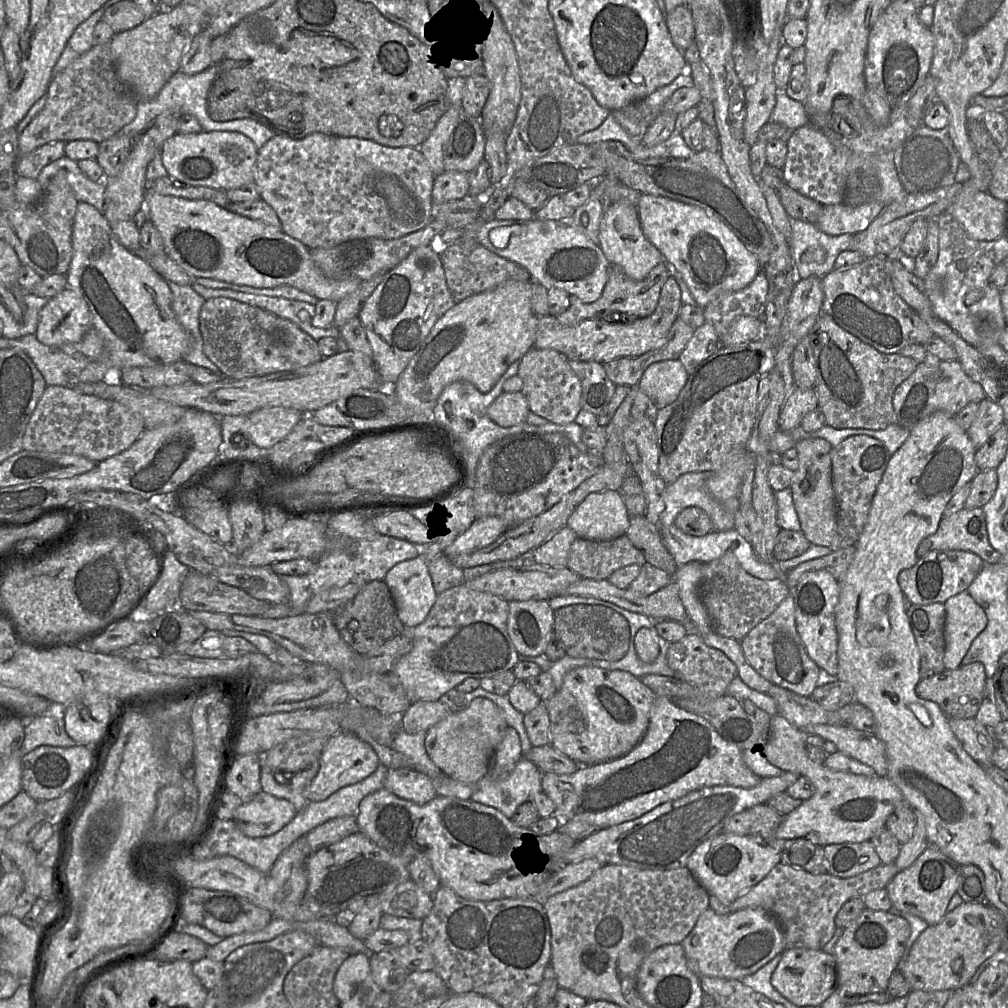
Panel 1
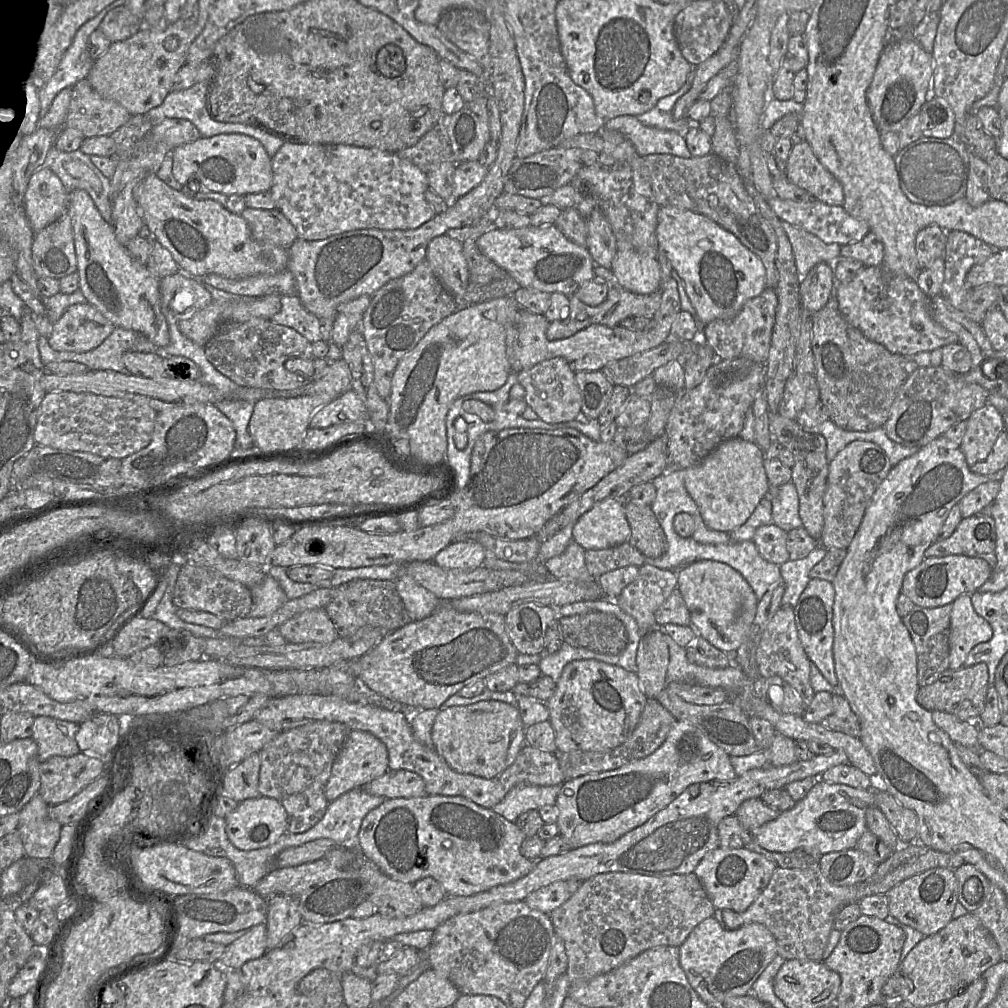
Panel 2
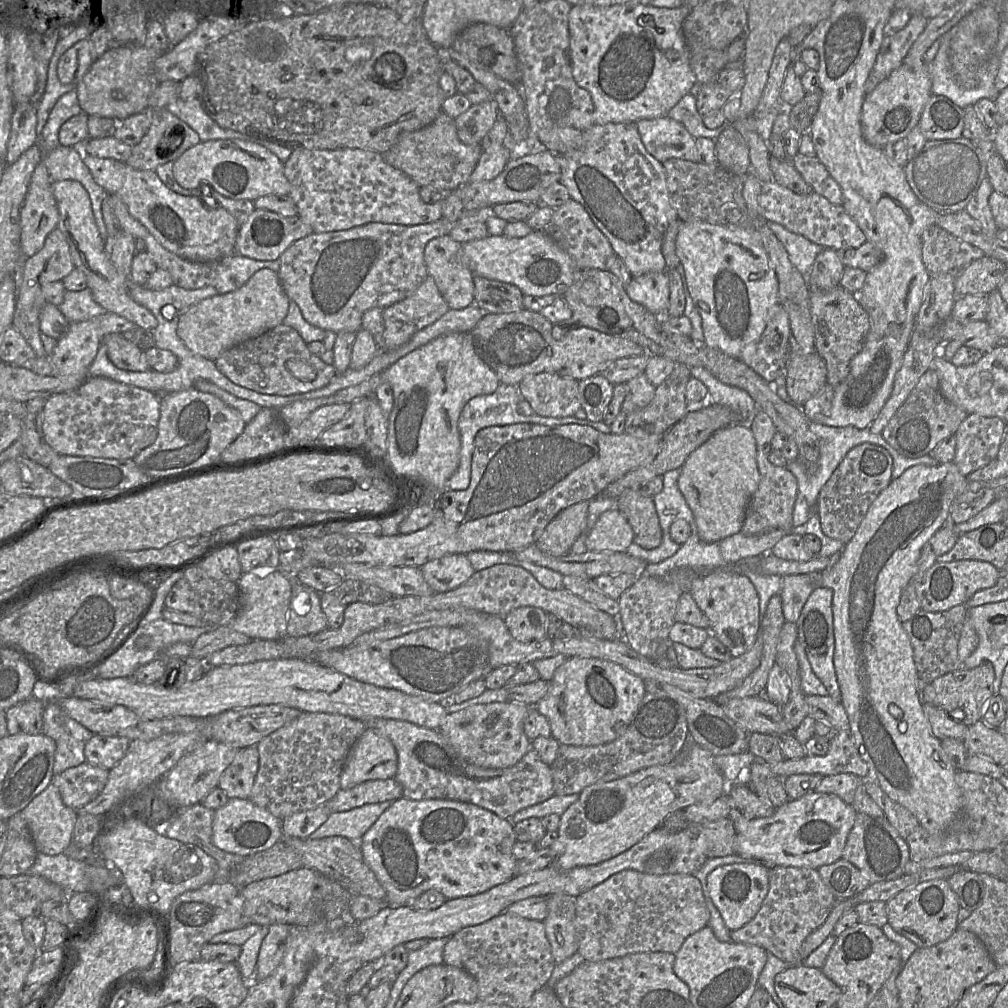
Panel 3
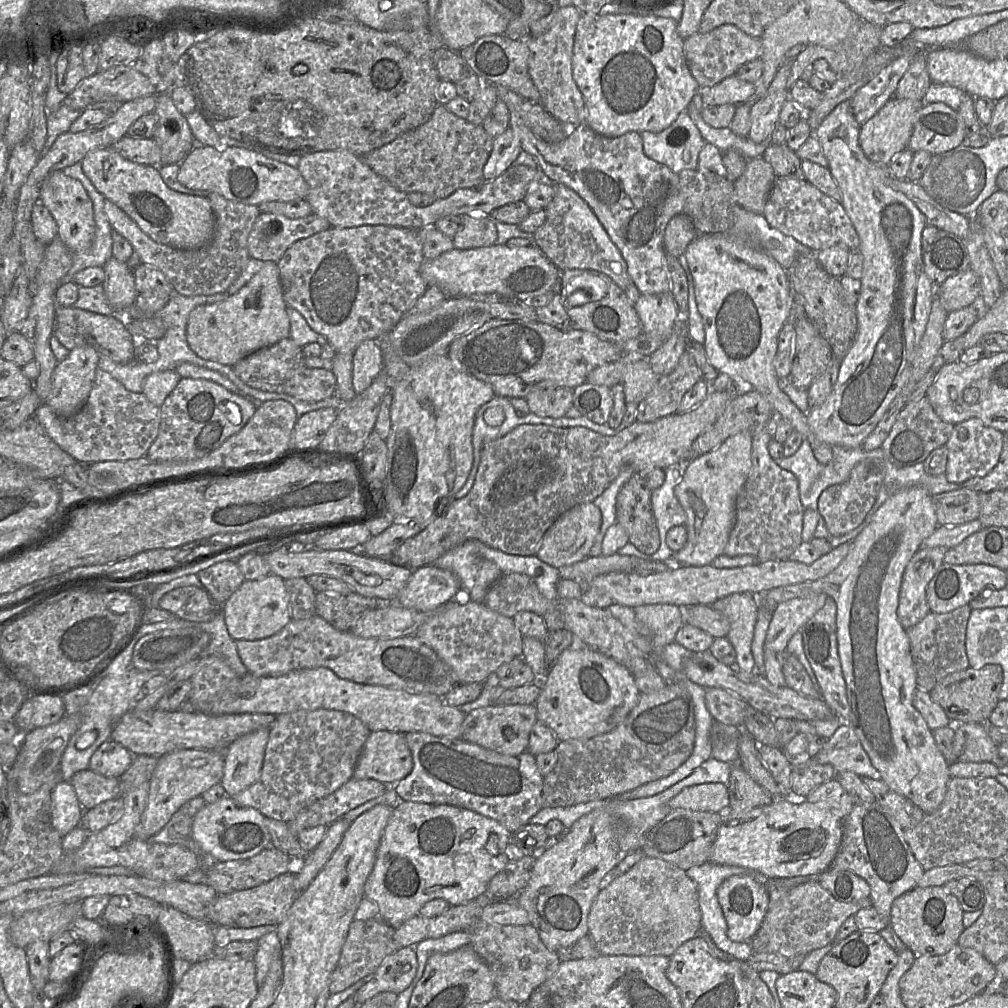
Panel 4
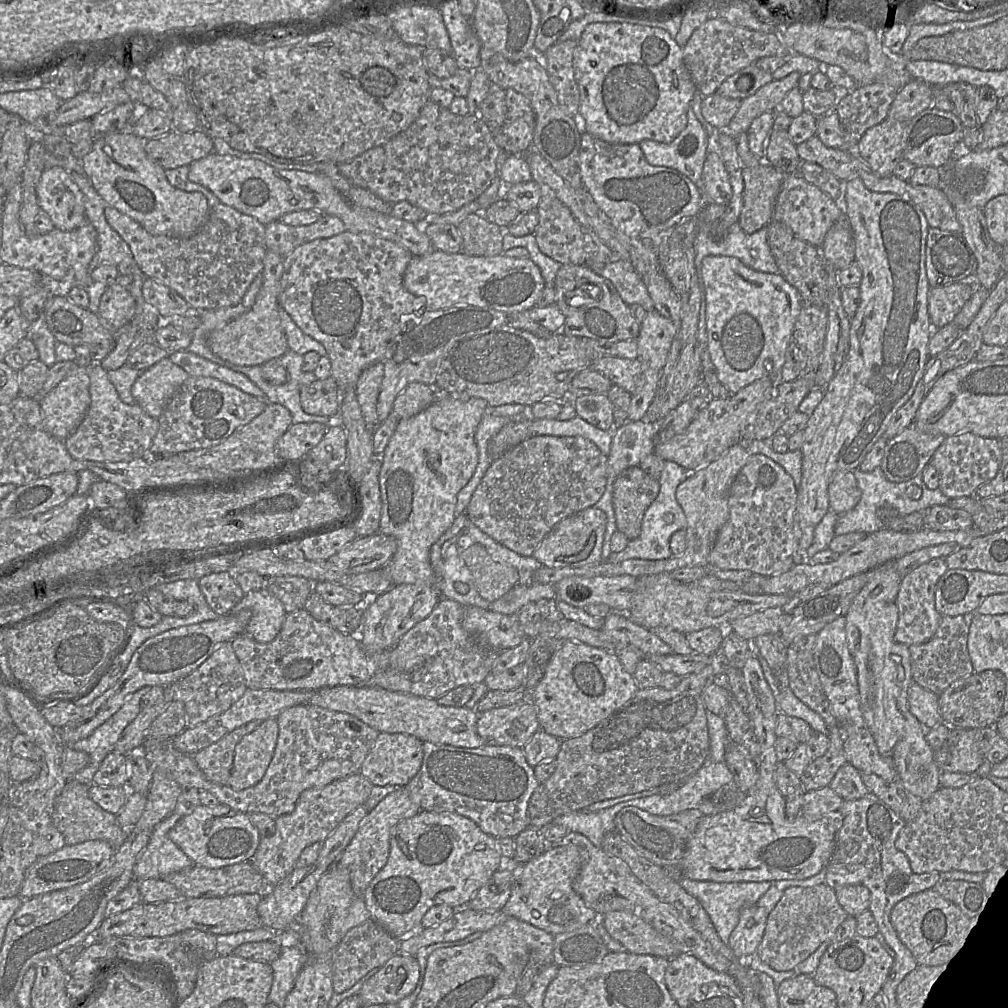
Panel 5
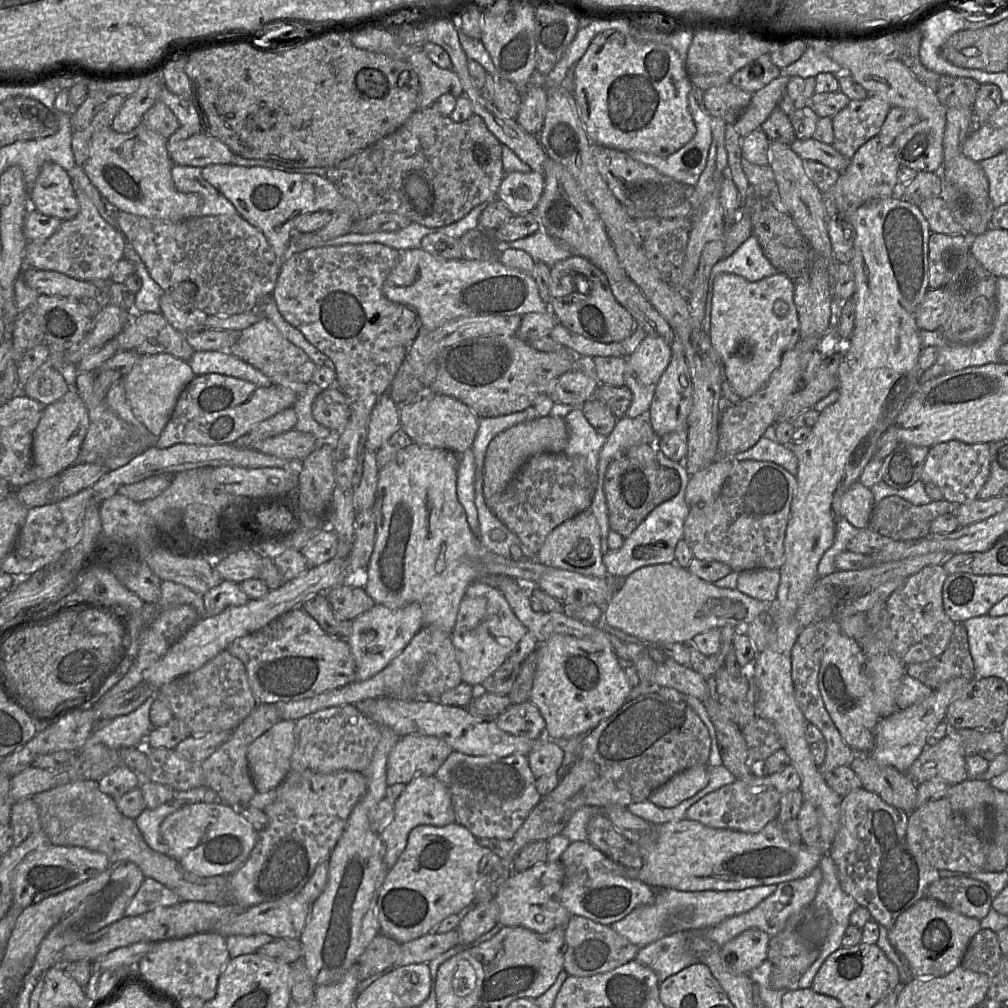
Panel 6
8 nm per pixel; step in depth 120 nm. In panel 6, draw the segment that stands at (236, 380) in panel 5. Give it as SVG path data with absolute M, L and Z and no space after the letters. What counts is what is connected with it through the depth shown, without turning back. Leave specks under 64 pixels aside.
M195 352L187 363L196 376L214 373L251 382L260 387L272 385L262 372L227 352Z

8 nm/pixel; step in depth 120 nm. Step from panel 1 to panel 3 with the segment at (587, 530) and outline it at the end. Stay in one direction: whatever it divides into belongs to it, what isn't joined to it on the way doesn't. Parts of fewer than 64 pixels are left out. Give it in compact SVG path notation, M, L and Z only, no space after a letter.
M615 507L602 513L595 525L585 534L585 549L591 552L626 553L625 551L633 543L634 533L626 518Z

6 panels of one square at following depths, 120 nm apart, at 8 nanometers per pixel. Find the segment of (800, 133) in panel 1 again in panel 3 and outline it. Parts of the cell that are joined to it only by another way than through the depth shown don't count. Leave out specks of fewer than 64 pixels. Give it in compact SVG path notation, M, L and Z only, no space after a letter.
M797 153L791 158L791 161L814 192L825 197L833 204L843 205L843 194L838 183L816 156Z

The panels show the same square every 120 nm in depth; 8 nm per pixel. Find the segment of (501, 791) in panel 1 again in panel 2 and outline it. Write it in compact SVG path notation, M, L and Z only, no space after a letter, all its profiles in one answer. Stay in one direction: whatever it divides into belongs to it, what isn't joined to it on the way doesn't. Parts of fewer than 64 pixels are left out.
M519 785L512 788L498 804L492 807L492 810L514 822L520 814L526 811L554 806L559 790L560 785Z

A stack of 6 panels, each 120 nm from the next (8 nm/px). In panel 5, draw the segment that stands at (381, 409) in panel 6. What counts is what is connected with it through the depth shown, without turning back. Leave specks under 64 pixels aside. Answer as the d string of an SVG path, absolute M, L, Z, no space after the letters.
M381 362L367 367L355 385L356 396L367 427L373 431L380 423L377 416L377 401L384 375Z

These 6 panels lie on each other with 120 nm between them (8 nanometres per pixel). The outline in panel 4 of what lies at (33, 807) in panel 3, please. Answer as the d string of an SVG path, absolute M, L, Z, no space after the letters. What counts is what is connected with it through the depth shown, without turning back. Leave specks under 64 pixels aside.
M66 781L59 782L51 793L52 827L64 837L79 826L84 811L73 786Z

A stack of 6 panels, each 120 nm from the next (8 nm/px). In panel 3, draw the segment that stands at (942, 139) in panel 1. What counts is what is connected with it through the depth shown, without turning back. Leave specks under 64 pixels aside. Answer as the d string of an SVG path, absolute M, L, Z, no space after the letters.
M927 140L917 155L903 167L906 180L917 198L940 214L965 210L977 193L981 182L988 177L983 152L970 140Z

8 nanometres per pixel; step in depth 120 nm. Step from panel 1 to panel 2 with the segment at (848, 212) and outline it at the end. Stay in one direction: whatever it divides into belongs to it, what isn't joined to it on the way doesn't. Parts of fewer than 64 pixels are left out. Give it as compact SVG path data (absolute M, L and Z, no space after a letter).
M778 196L767 199L767 202L781 221L786 221L799 227L828 244L836 243L843 246L852 242L858 242L869 232L868 224L865 221L852 217L843 206L829 205L818 199L809 202L782 200Z

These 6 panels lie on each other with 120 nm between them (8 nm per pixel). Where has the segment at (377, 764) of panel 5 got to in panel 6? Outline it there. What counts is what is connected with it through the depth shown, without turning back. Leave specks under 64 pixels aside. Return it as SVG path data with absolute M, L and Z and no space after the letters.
M400 736L387 759L388 786L408 784L417 776L434 775L453 751L443 739L435 736Z

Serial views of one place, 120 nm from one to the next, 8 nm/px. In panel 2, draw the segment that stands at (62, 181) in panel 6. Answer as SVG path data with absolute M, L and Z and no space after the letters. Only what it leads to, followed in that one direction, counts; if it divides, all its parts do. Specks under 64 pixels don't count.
M83 190L64 194L64 212L69 216L81 290L88 304L96 307L116 328L146 335L160 351L170 342L166 318L161 311L160 278L140 264L121 245L100 217L91 197Z

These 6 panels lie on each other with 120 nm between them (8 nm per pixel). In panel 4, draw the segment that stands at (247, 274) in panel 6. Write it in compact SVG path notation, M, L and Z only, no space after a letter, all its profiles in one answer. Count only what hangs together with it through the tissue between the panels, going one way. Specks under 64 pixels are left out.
M216 192L208 197L215 217L215 229L210 242L198 249L179 249L154 241L120 207L105 199L104 210L112 228L126 238L141 263L159 269L174 291L187 297L224 293L239 277L250 260L248 238L261 213L257 205L226 199Z

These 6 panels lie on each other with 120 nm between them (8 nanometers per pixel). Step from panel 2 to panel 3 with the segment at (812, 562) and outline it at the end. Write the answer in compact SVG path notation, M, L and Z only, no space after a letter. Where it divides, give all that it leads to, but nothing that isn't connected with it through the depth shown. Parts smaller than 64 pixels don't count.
M798 574L782 577L780 591L782 612L787 622L796 623L813 589L818 575Z

